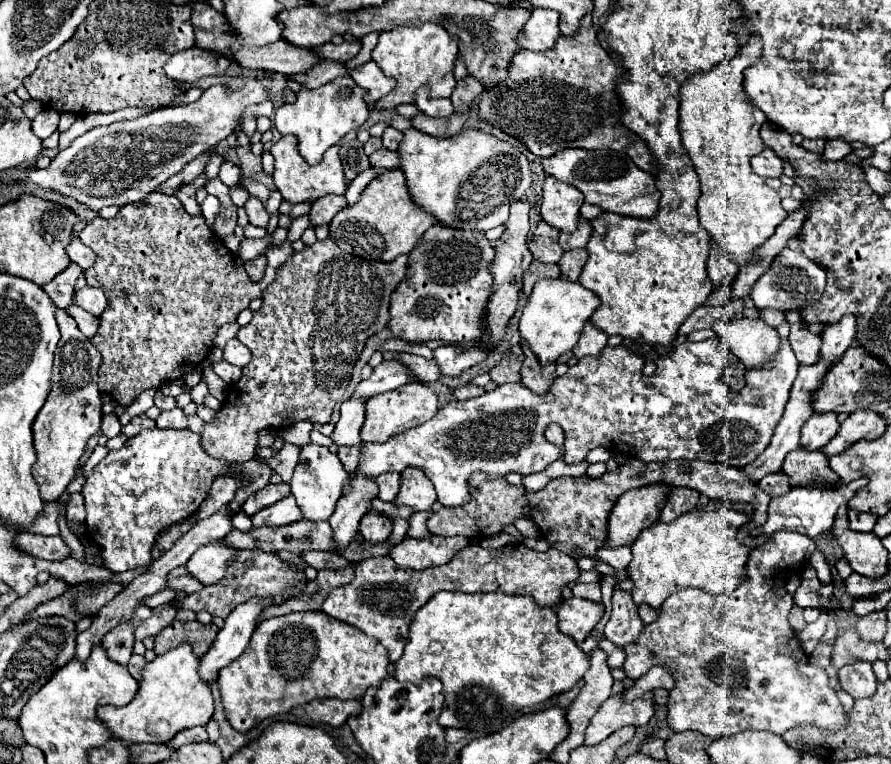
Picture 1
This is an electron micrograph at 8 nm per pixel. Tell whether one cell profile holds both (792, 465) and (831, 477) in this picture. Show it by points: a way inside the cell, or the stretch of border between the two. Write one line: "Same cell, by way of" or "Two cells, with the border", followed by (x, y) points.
Same cell, by way of (812, 477)

